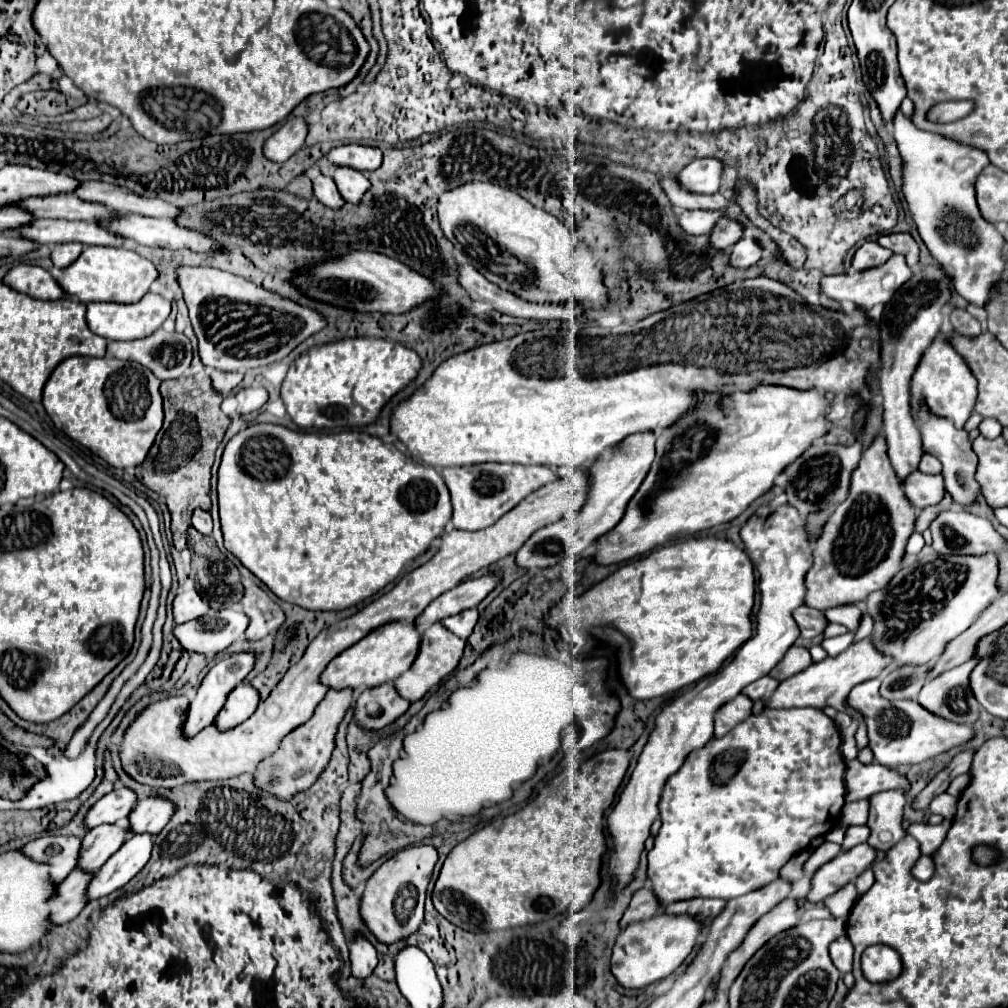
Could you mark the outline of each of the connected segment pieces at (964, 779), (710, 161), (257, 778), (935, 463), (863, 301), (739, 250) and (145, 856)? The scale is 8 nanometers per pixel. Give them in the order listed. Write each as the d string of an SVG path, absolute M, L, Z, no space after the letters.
M961 774L961 776L957 776L957 778L953 780L953 784L949 786L947 792L949 792L951 796L959 796L967 786L969 786L969 776L967 776L967 774Z
M699 158L687 164L679 172L679 180L685 190L699 194L715 194L719 192L723 164L717 158Z
M329 690L325 694L325 698L317 704L313 716L305 724L301 724L293 732L289 732L281 740L279 748L257 764L257 768L253 772L255 788L269 792L277 800L283 800L283 802L291 800L295 794L311 788L331 760L333 738L335 738L337 726L339 726L341 718L345 716L345 710L351 706L353 706L353 690L341 690L341 692Z
M927 454L927 456L921 458L919 470L921 470L923 474L941 474L941 462L939 462L935 456Z
M895 254L893 258L889 258L885 264L877 266L877 268L869 268L869 270L863 270L863 272L845 272L845 274L837 274L837 276L825 276L821 280L821 292L827 294L829 298L837 300L837 302L853 302L855 306L863 306L865 310L871 310L875 304L881 304L881 302L889 302L893 292L905 284L905 280L909 280L911 276L911 270L909 266L905 264L905 258Z
M745 236L733 246L731 264L737 264L737 268L749 268L755 262L759 262L761 254L763 254L763 248L759 246L759 242Z
M133 836L125 840L125 844L105 862L105 868L99 868L89 880L85 890L87 902L123 888L147 864L151 850L153 836Z

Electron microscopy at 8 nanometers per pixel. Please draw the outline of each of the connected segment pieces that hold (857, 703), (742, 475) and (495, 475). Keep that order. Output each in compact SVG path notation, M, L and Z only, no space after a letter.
M871 678L857 684L849 692L849 706L863 716L869 736L869 748L875 756L875 762L879 762L881 766L915 766L929 758L935 758L941 752L947 752L953 746L967 744L975 736L975 730L971 726L957 726L949 724L947 720L937 720L937 716L931 716L931 712L925 712L925 708L921 708L921 704L913 700L891 702L881 698L879 682L879 678Z
M761 386L753 392L739 392L727 406L717 404L717 396L701 396L693 412L683 416L677 424L673 424L673 428L667 428L657 438L657 458L647 478L627 504L623 520L597 540L597 550L591 556L593 562L599 566L619 564L671 540L693 536L737 518L753 500L763 496L773 486L775 476L801 456L809 442L827 432L827 420L823 416L825 406L827 398L823 392L801 392L781 386Z
M473 464L461 468L443 468L441 476L451 492L453 500L453 528L457 530L483 530L495 524L517 502L535 492L555 476L549 476L545 466L521 466L521 464Z

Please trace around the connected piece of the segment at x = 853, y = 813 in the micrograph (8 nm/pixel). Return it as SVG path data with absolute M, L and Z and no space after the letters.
M855 800L855 802L847 802L843 806L841 822L845 826L851 826L851 824L867 824L867 816L869 816L869 802L867 800Z

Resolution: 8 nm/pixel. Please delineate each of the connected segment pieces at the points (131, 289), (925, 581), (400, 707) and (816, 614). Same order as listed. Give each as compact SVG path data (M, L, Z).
M85 246L81 256L69 264L61 276L57 276L57 284L61 290L83 302L121 302L121 304L131 304L139 300L143 294L149 292L151 282L157 278L155 266L139 256L137 252L131 252L127 248L115 248L115 246Z
M993 552L983 556L921 556L915 564L895 574L887 588L869 594L867 614L875 622L871 640L873 646L883 656L893 658L895 668L907 664L931 664L941 656L945 646L955 636L965 632L977 620L977 616L999 596L997 576L999 564L997 554Z
M391 684L363 690L353 706L353 720L363 730L381 730L395 722L409 708L407 700L401 700L393 692Z
M799 606L793 610L793 620L803 638L815 638L815 636L823 634L823 630L827 626L827 620L821 610L813 610L813 608L805 608L805 606Z

